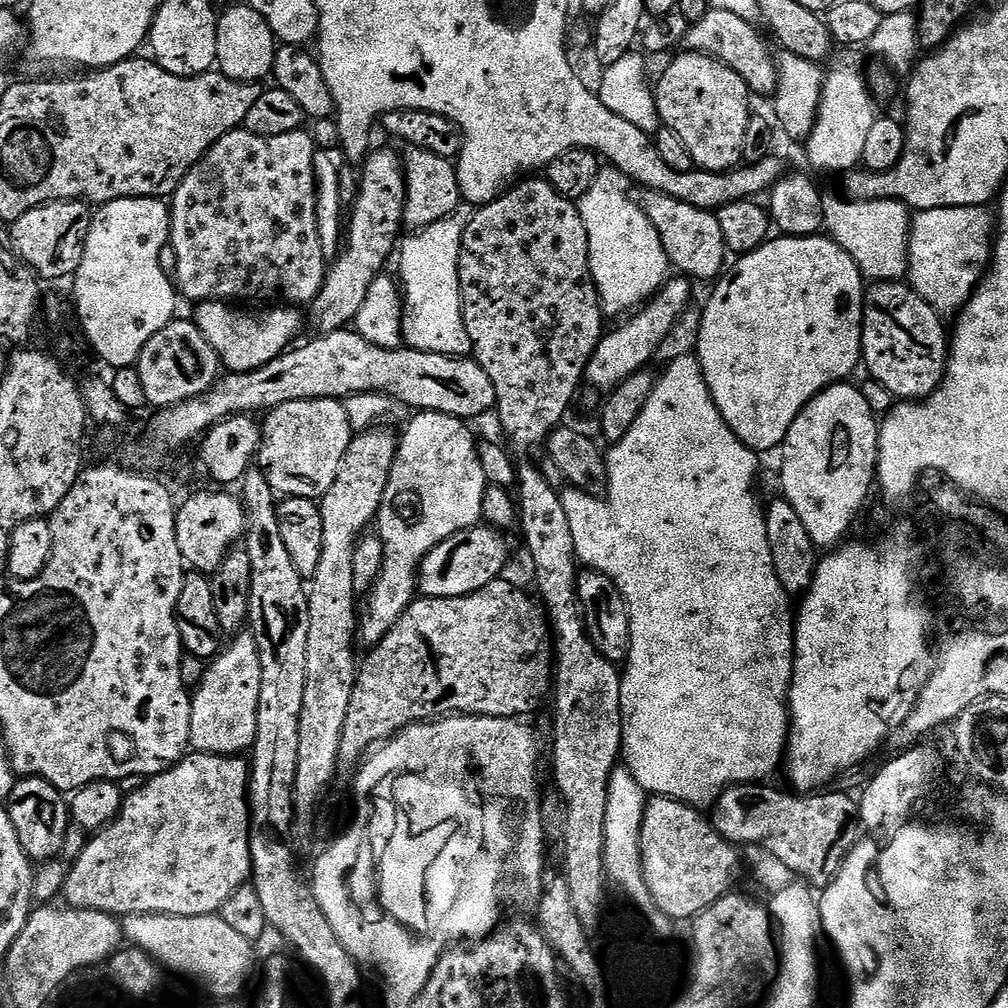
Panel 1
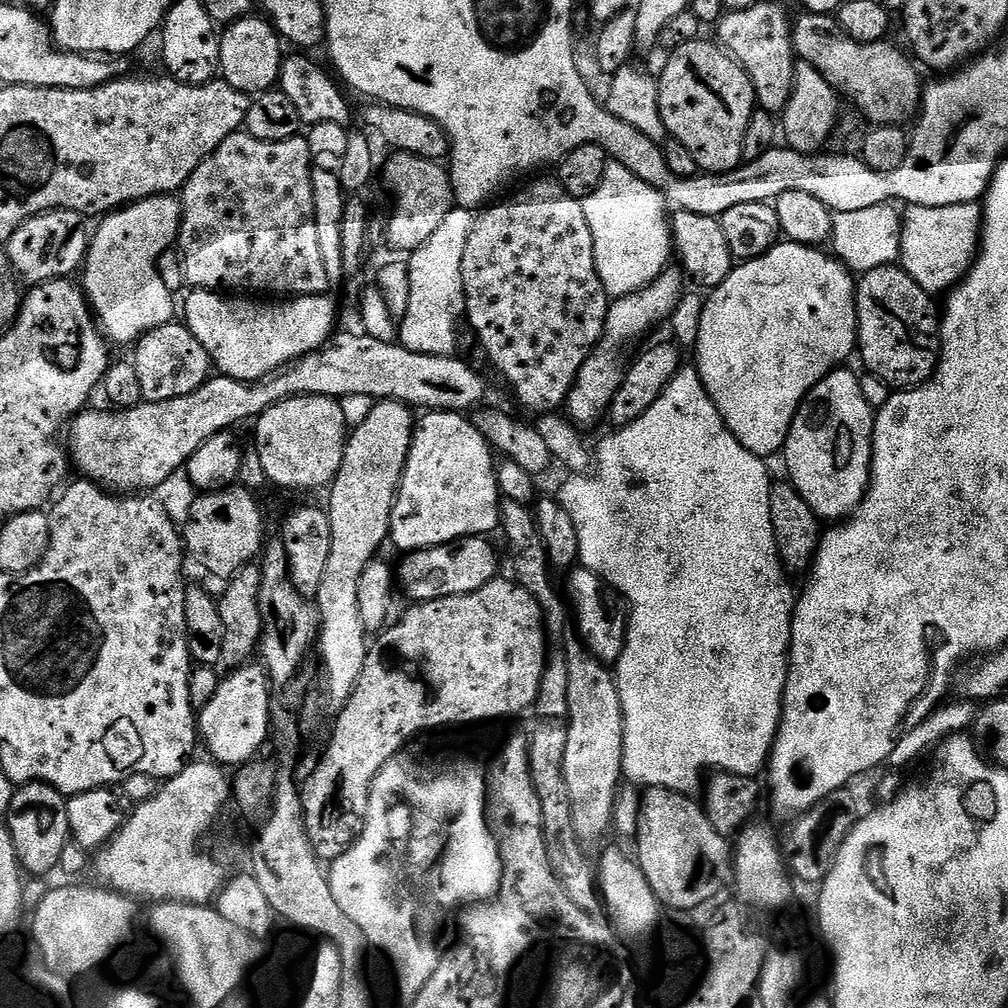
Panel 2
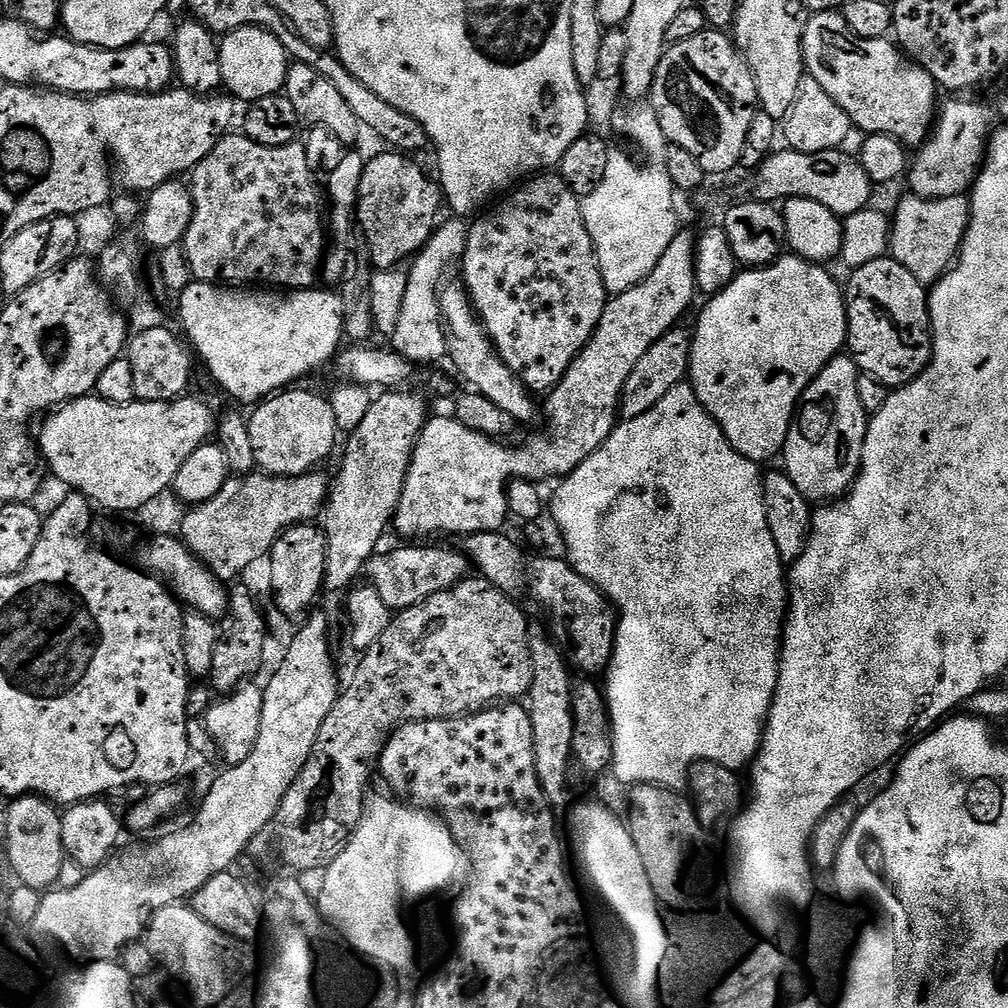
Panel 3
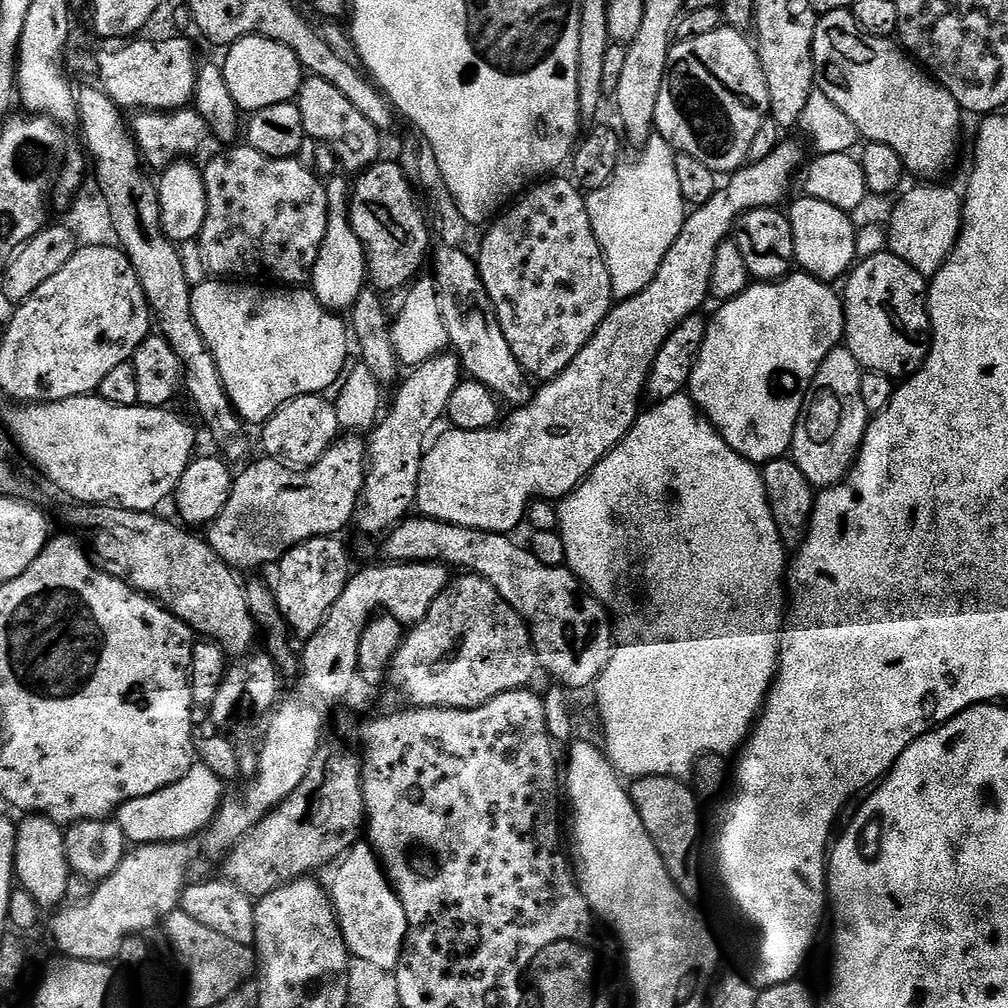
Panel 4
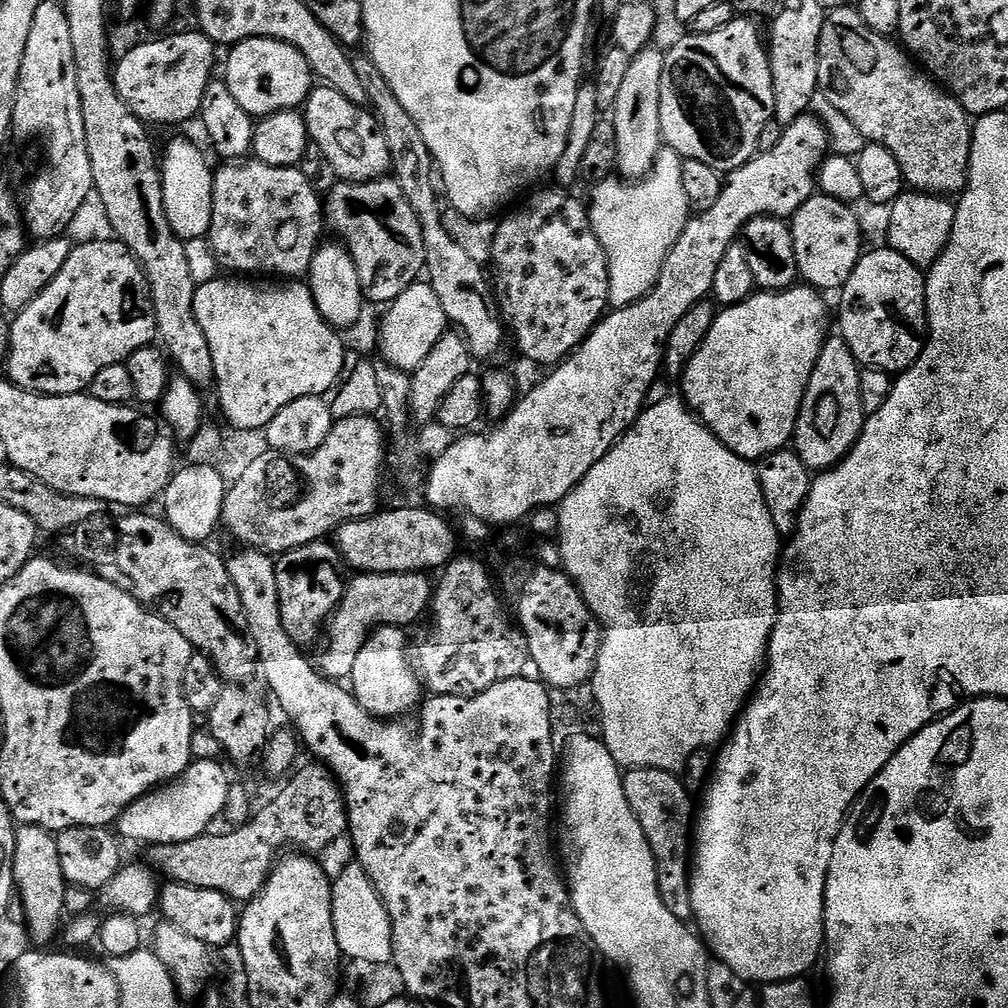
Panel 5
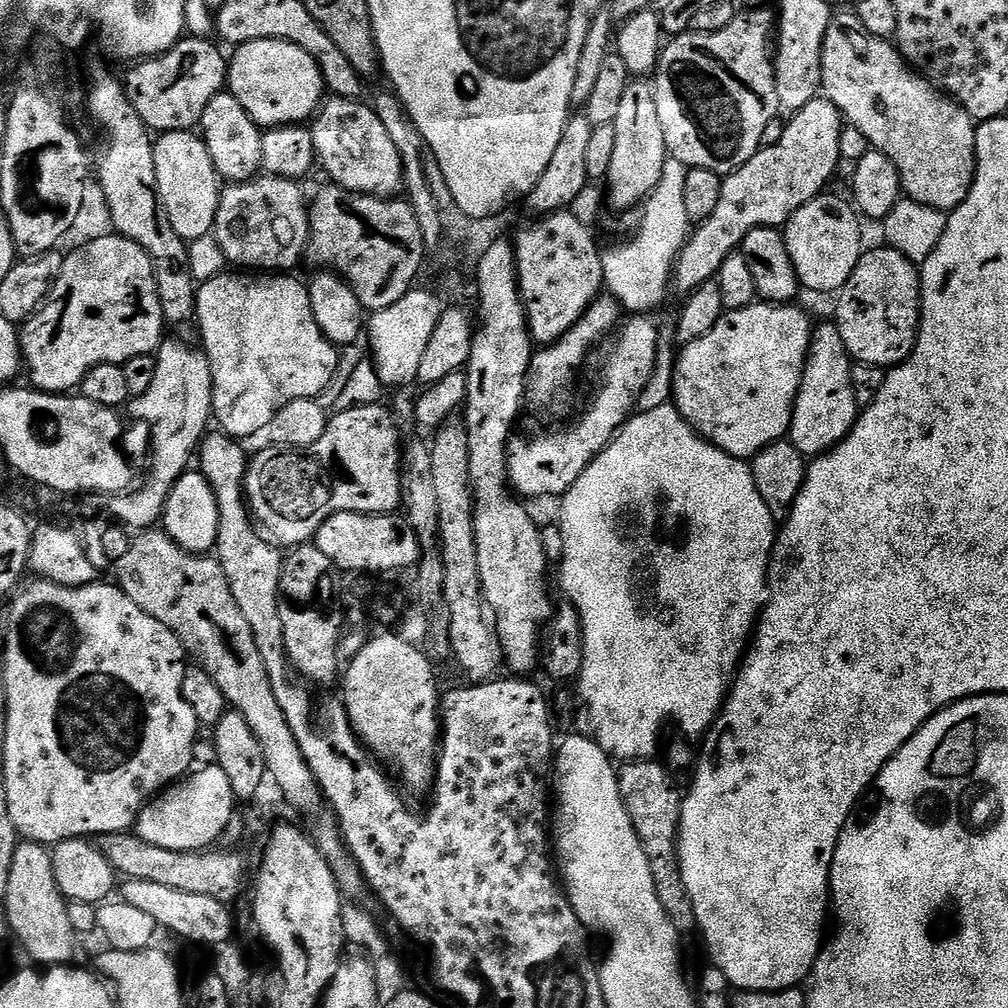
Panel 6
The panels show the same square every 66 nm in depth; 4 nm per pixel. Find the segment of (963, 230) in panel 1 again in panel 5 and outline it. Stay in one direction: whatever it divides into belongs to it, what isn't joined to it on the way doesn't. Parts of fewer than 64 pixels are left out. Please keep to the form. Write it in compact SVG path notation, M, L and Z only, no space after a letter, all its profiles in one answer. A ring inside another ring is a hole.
M905 190L898 199L892 201L887 212L887 247L898 250L902 258L910 258L910 262L914 262L914 266L918 266L921 270L931 268L948 247L948 239L954 230L956 204L951 199L934 196L930 192Z

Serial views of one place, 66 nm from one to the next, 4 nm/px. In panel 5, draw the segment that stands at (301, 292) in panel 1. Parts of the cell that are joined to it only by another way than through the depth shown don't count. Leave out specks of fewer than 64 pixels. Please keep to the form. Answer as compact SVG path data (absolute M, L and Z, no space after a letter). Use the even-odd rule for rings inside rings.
M245 158L243 160L237 160L235 162L224 162L221 163L219 166L221 168L217 167L212 177L212 217L210 218L210 230L208 231L206 237L208 245L212 247L212 252L216 256L217 265L219 265L221 269L229 268L229 270L232 271L229 273L232 274L248 274L244 272L253 272L253 274L256 276L280 276L276 278L283 278L285 281L288 282L296 282L299 281L301 278L307 277L308 271L310 270L311 266L311 260L314 258L317 248L320 247L322 244L322 238L320 238L320 235L322 235L324 232L324 216L326 220L326 208L324 212L324 204L322 201L320 201L320 196L318 193L316 193L316 188L314 185L312 185L311 178L303 172L305 169L300 166L294 168L283 168L282 166L268 166L266 162L262 162L261 160L255 158Z

